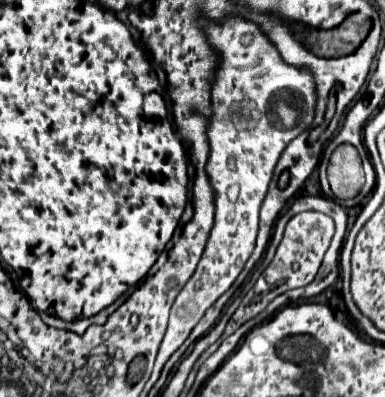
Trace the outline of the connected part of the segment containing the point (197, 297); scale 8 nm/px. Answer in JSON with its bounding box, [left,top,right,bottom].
[152,18,316,380]

